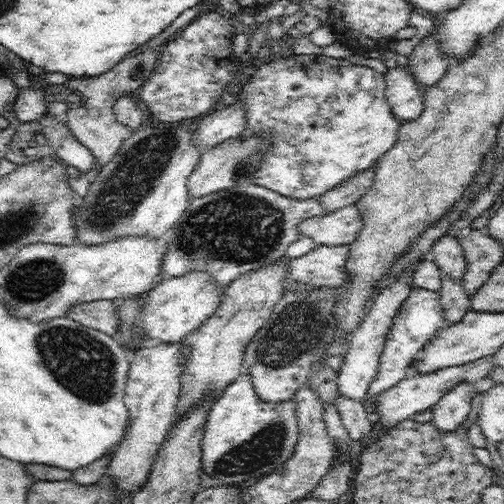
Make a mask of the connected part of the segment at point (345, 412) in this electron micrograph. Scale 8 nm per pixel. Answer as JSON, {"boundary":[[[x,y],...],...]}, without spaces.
{"boundary":[[[338,394],[334,405],[338,409],[338,415],[342,417],[342,423],[348,430],[350,439],[354,442],[366,441],[375,434],[374,423],[368,419],[368,413],[362,402]]]}

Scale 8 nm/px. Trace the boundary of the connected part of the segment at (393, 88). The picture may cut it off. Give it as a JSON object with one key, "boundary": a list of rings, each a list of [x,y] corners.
{"boundary":[[[390,68],[384,74],[385,97],[394,116],[401,122],[416,120],[424,110],[422,88],[409,68]]]}

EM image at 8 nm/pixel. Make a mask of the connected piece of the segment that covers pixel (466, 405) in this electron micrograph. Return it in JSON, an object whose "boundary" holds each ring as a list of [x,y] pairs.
{"boundary":[[[464,380],[454,384],[454,388],[450,388],[450,392],[444,394],[432,408],[431,420],[438,426],[438,431],[456,431],[468,417],[474,396],[474,384],[471,382]]]}

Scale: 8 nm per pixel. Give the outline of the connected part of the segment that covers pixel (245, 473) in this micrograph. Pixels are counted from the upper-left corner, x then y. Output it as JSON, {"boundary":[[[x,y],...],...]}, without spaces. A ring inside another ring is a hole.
{"boundary":[[[248,372],[235,378],[224,394],[214,400],[207,414],[204,440],[201,444],[203,472],[219,484],[248,488],[279,469],[295,451],[299,426],[291,400],[266,402],[254,390]]]}

